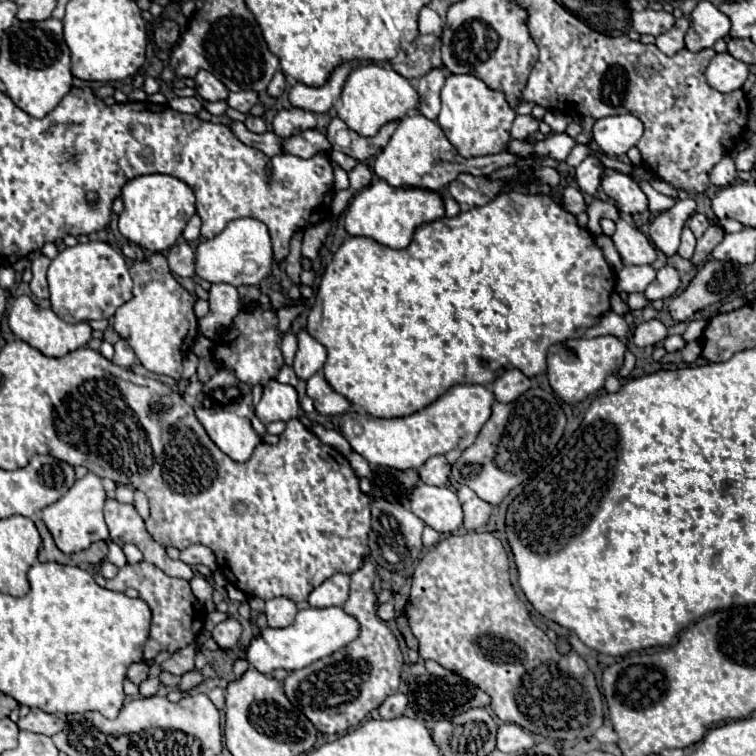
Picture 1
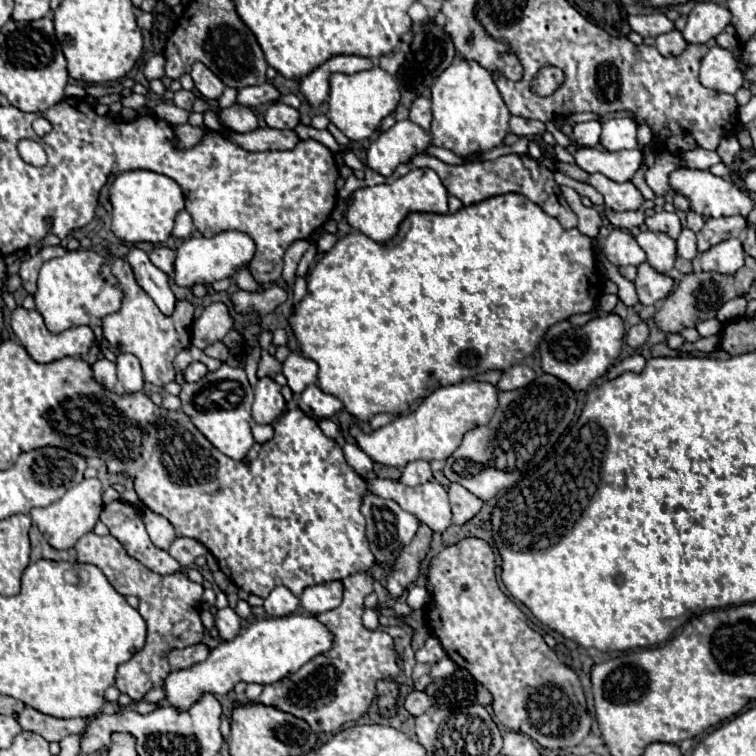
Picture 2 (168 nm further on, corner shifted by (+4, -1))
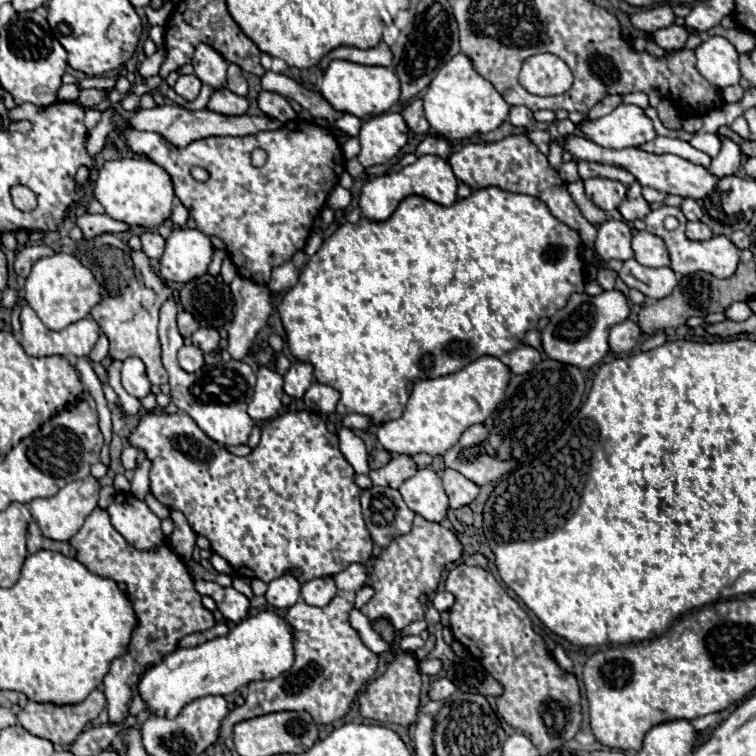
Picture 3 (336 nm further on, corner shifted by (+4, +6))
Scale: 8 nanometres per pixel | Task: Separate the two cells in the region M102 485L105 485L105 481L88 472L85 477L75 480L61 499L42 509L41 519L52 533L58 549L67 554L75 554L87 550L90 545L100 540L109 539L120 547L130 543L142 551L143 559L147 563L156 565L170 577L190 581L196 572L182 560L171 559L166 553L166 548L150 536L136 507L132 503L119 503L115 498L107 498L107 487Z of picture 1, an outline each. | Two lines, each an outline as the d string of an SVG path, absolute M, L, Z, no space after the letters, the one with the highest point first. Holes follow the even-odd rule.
M88 472L85 477L75 480L61 499L44 507L40 512L43 523L52 533L55 545L60 551L67 554L80 553L97 541L109 539L109 531L103 514L107 487L102 487L102 485L105 485L105 481Z
M106 498L103 514L109 531L110 541L120 547L129 543L135 545L142 551L144 561L156 565L158 569L161 569L161 571L164 571L170 577L184 579L185 581L190 581L194 577L196 572L188 564L183 563L182 560L171 559L166 553L166 548L154 541L154 538L146 530L143 518L140 517L140 514L132 503L119 503L115 498Z

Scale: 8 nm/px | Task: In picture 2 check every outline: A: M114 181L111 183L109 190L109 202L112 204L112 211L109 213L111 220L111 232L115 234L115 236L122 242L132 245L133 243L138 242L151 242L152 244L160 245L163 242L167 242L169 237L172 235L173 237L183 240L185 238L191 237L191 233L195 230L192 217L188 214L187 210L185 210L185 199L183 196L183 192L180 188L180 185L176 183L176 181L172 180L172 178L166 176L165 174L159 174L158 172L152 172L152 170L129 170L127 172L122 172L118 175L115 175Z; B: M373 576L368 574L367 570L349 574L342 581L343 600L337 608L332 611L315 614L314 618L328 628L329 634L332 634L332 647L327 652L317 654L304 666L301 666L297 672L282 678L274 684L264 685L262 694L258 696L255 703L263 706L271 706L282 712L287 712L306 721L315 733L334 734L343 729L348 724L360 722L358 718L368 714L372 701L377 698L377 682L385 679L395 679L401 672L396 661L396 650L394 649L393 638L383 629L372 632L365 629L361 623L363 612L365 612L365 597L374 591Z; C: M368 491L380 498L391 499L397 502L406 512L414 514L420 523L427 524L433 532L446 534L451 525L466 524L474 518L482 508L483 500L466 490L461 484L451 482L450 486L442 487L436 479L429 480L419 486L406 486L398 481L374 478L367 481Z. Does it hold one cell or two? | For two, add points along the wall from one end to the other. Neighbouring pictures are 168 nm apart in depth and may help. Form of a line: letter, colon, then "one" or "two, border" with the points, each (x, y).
A: two, border (184, 210), (182, 209), (175, 216), (171, 230), (172, 234)
B: one
C: two, border (447, 489), (450, 506), (452, 523)

